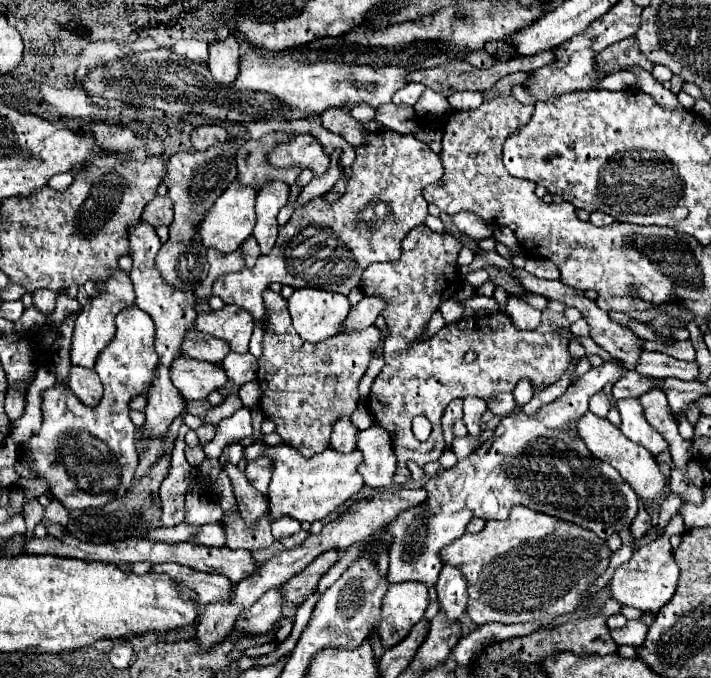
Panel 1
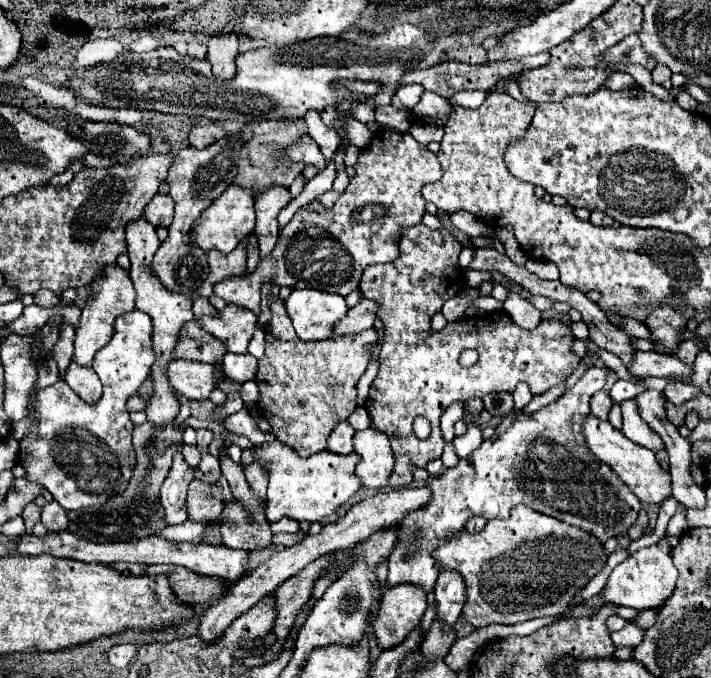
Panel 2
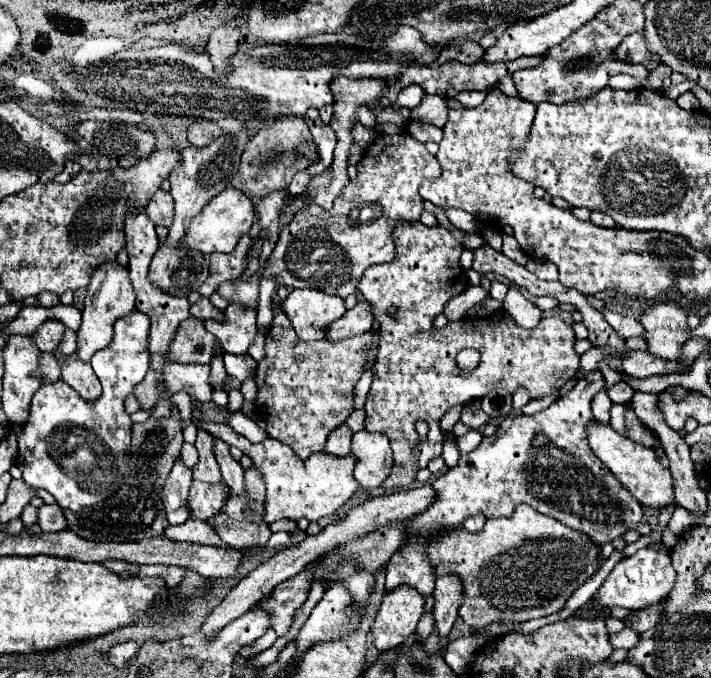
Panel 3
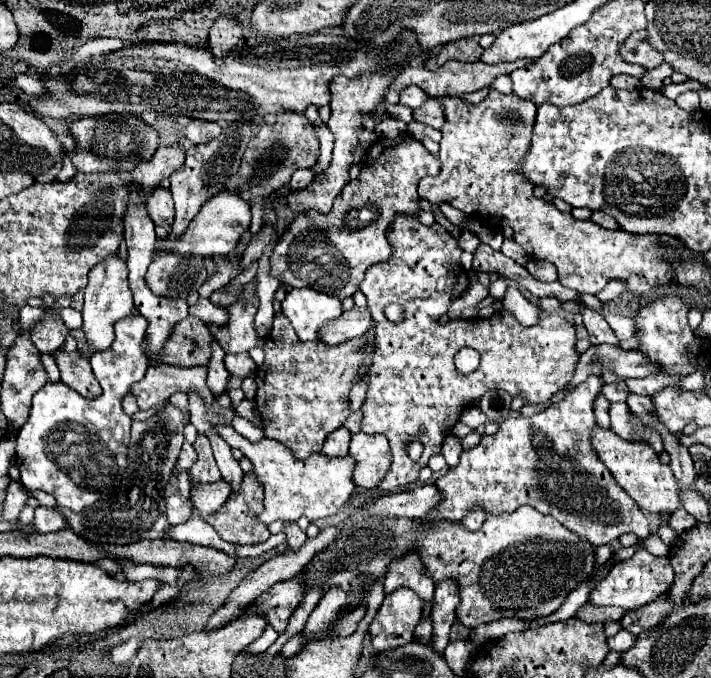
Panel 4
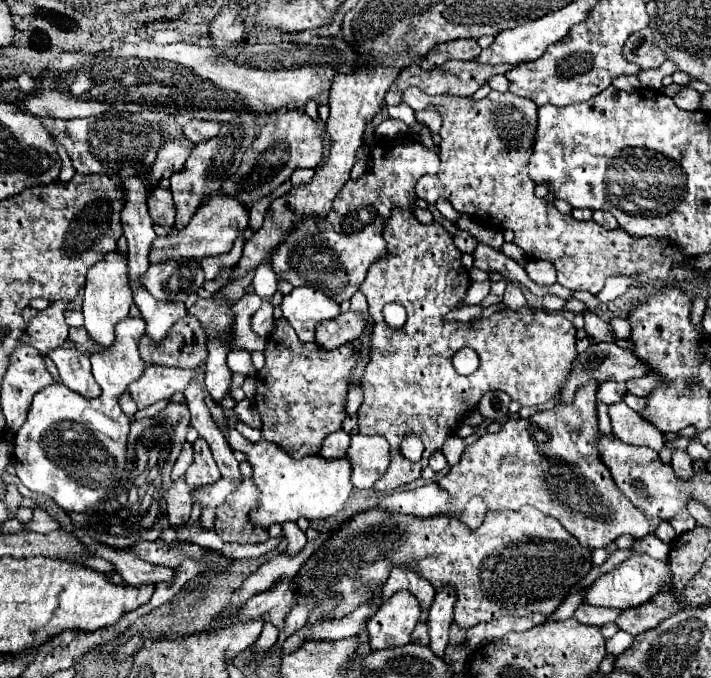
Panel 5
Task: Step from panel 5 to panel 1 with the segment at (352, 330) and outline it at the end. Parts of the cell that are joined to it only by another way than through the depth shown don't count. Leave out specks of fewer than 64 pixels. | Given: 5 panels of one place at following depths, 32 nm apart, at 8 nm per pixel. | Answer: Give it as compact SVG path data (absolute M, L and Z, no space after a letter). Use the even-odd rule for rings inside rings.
M364 296L348 314L342 330L362 330L376 322L384 310L384 296Z

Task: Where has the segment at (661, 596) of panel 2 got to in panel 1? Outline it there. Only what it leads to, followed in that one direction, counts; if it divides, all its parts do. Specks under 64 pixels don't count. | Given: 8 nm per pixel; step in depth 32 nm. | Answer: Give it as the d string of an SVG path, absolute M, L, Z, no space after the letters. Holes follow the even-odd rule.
M660 536L658 540L638 548L634 552L634 556L630 558L630 562L622 564L614 572L614 578L610 582L612 598L616 598L618 602L622 602L626 606L634 606L642 612L654 612L656 614L676 594L678 576L680 576L680 572L676 568L676 562L672 560L672 546L668 542L668 536Z

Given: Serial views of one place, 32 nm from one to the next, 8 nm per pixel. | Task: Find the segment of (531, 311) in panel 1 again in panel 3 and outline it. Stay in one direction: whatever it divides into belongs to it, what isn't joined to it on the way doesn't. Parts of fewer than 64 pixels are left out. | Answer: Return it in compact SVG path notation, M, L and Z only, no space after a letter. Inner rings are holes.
M516 288L508 290L508 294L504 298L504 310L522 328L534 328L534 326L538 326L540 316L542 316L542 312L530 300L526 300Z

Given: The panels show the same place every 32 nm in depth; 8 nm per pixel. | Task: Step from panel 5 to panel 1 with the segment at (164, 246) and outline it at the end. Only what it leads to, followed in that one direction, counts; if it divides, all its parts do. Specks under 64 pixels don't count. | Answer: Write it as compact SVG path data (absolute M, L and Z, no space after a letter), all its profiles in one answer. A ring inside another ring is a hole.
M234 180L224 194L216 200L216 204L204 214L204 220L200 222L200 238L206 248L216 248L220 252L236 252L240 244L252 236L254 224L256 224L256 188L244 188L240 180Z

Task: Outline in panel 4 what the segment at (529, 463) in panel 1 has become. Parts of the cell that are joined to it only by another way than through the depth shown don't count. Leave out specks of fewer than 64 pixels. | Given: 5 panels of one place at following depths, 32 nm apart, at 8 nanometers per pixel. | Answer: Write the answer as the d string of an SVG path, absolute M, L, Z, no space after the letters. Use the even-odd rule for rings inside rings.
M590 376L544 412L530 418L510 416L494 436L484 434L478 446L462 452L458 466L434 482L444 500L418 522L424 526L440 520L460 522L474 506L480 506L486 514L506 514L528 504L554 516L594 546L608 544L626 532L634 532L638 538L650 536L646 516L616 484L590 444L590 430L596 426L592 402L602 384L600 376ZM408 550L404 556L392 560L386 572L384 590L386 594L394 592L396 588L412 588L424 602L432 600L434 594L434 580L424 572L424 562L416 550Z

